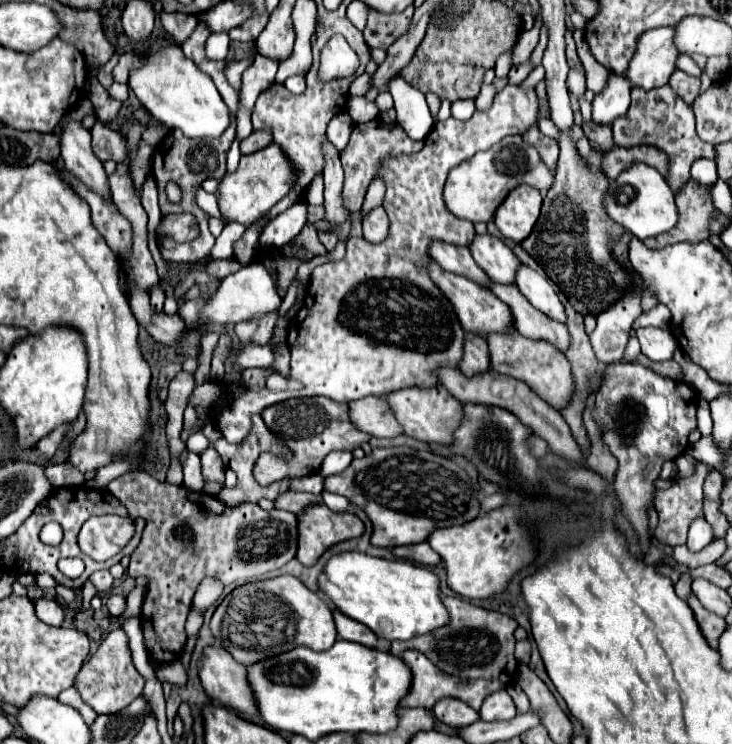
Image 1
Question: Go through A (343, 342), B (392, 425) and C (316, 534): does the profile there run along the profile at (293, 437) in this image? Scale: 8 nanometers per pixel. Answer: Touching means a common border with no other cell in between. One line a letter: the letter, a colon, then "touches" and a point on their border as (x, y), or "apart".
A: touches (305, 397)
B: touches (354, 424)
C: apart

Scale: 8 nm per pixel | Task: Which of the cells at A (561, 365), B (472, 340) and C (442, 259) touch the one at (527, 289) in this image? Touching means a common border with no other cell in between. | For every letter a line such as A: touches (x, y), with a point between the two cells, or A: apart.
A: apart
B: apart
C: apart

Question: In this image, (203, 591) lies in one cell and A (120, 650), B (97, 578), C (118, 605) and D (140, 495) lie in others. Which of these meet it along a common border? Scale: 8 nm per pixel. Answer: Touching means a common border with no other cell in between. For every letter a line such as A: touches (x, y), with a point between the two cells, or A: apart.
A: apart
B: apart
C: apart
D: touches (200, 582)

